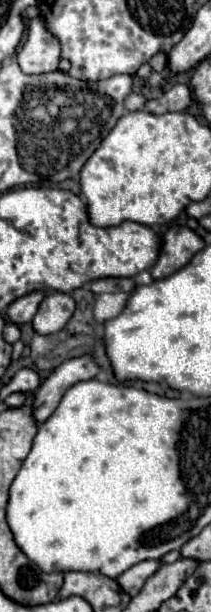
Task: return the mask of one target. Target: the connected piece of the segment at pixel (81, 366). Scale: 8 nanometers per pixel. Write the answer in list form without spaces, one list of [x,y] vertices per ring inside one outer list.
[[[83,355],[83,357],[75,357],[69,361],[63,361],[45,381],[43,385],[37,389],[35,399],[33,399],[33,417],[35,423],[41,425],[59,405],[63,393],[79,383],[79,381],[87,381],[93,379],[97,375],[99,367],[95,365],[91,355]]]

